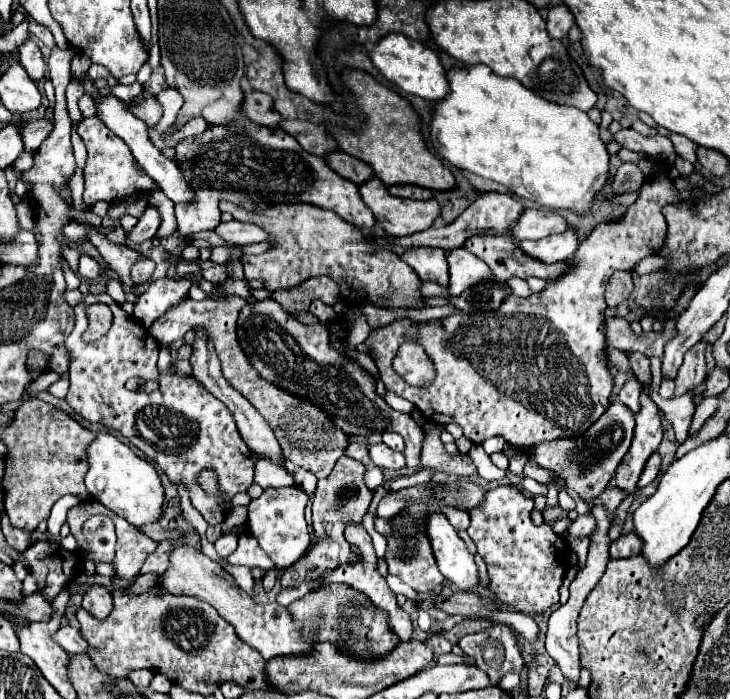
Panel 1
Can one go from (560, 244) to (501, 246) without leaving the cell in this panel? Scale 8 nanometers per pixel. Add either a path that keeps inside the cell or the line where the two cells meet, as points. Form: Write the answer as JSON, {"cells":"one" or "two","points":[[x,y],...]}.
{"cells":"two","points":[[515,241],[516,247],[520,251],[523,251],[531,258],[542,261],[542,263],[554,264],[572,259]]}

